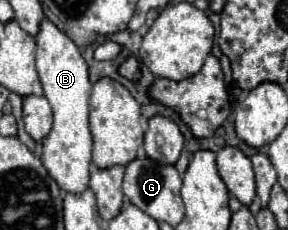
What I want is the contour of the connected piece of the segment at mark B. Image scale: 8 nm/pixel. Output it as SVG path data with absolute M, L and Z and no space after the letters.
M47 18L41 22L41 32L37 36L37 72L43 84L45 98L53 108L53 128L43 138L43 166L55 178L61 190L81 194L89 184L91 170L91 132L89 132L89 96L91 80L87 74L87 64L73 44L73 40L61 32Z

